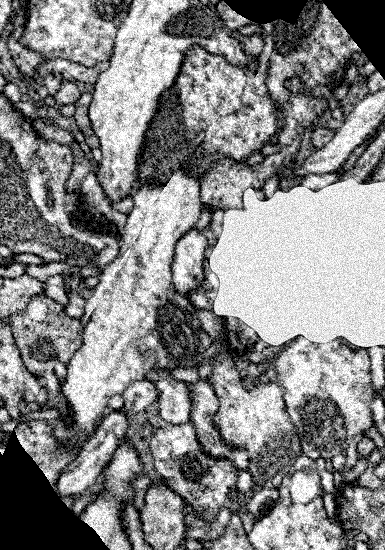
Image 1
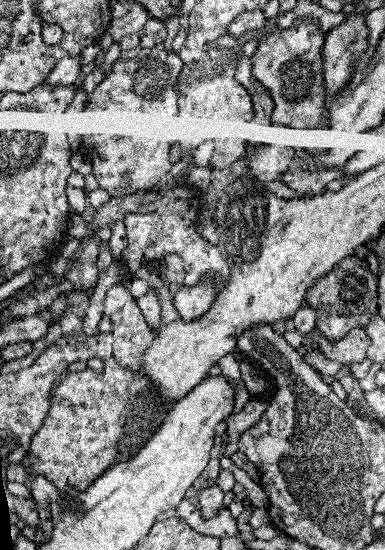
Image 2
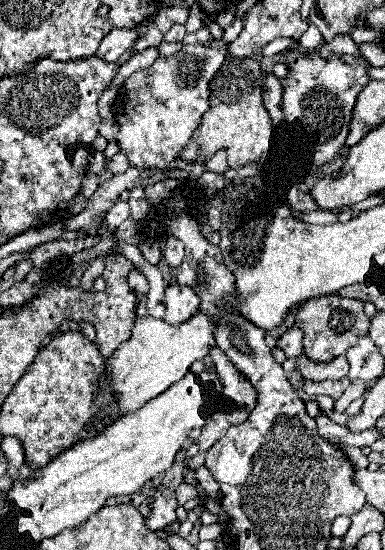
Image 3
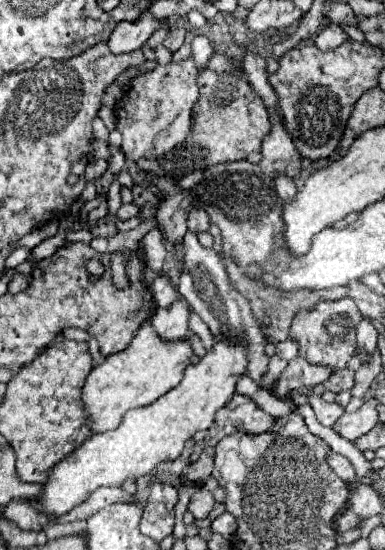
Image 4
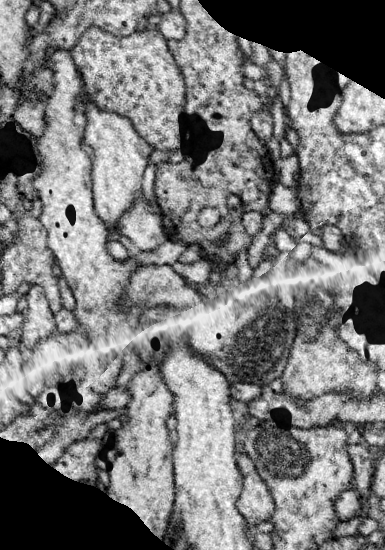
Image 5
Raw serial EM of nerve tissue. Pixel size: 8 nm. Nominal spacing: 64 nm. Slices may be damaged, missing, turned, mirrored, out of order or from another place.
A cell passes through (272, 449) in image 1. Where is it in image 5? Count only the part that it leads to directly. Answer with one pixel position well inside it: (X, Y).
(318, 361)

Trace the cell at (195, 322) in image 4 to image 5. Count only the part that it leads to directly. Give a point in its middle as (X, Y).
(167, 253)

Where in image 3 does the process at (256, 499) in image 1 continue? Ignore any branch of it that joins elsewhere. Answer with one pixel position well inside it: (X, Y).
(279, 46)

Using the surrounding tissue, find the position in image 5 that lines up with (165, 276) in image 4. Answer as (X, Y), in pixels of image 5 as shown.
(191, 257)

